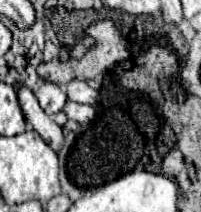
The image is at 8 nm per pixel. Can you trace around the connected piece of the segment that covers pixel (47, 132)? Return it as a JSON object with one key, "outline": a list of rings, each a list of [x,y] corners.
{"outline":[[[20,85],[18,87],[18,103],[20,103],[20,109],[24,113],[24,119],[26,119],[26,125],[32,127],[54,151],[60,151],[62,143],[64,143],[64,137],[62,137],[62,127],[54,123],[52,117],[48,117],[40,105],[38,105],[38,99],[36,95]]]}

